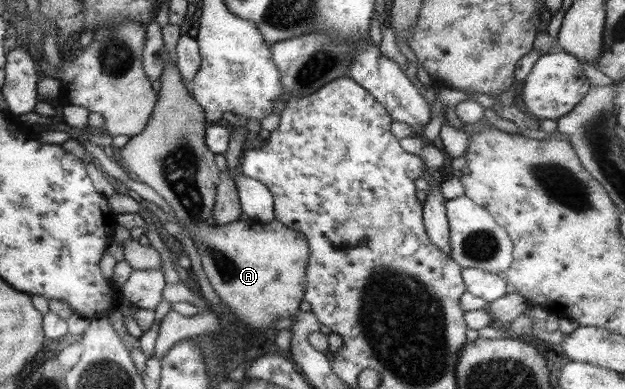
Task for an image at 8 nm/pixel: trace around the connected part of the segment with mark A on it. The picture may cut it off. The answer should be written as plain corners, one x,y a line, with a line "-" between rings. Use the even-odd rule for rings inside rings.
161,45
159,49
161,73
158,77
160,89
156,93
155,105
151,117
147,119
143,131
131,136
122,148
116,150
118,160
133,174
138,181
153,189
169,205
173,216
187,231
195,249
201,258
202,269
219,297
229,311
253,330
267,330
274,327
273,322
279,318
290,318
299,311
299,303
305,292
305,268
308,261
308,246
301,233
285,228
277,221
263,224
259,221
231,221
231,224
210,227
207,219
212,217
215,198
215,183
219,170
204,142
206,119
202,107
193,99
189,86
186,86
175,63
169,63
167,51

